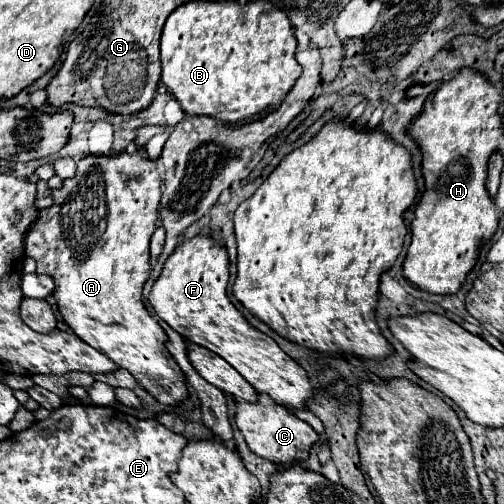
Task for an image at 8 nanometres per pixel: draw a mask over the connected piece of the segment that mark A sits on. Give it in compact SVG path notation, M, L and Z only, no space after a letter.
M137 148L135 152L117 152L117 154L109 154L109 156L101 156L101 170L99 170L99 156L83 156L79 162L77 162L77 174L73 178L67 178L63 180L63 186L59 190L51 190L51 198L53 198L53 206L45 208L45 210L39 210L39 216L37 220L29 226L27 234L25 234L25 256L33 258L37 262L37 274L47 274L55 280L55 290L53 290L53 296L57 300L57 308L65 320L65 324L83 340L87 342L89 346L93 346L95 350L103 352L105 356L109 356L113 362L117 362L121 368L129 370L138 383L157 400L161 400L163 404L177 404L181 402L183 398L187 398L187 384L185 384L185 378L183 378L183 372L181 368L177 366L177 362L171 358L171 354L167 352L165 348L165 342L167 342L167 336L163 332L163 328L157 324L155 318L151 318L151 314L145 310L143 306L143 284L147 282L147 278L151 276L151 264L149 264L149 240L159 224L159 200L161 200L161 176L157 172L157 162L147 158L145 156L145 150L143 148Z

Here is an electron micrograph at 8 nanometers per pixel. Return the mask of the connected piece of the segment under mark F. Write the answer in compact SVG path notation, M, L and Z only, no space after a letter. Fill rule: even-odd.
M203 232L195 238L183 240L167 258L165 268L153 284L147 300L179 336L221 356L257 392L269 394L279 406L285 408L307 408L307 400L311 400L311 384L307 380L307 372L303 372L303 368L299 368L299 364L295 364L295 360L291 360L273 338L253 328L243 318L243 314L231 304L227 296L227 282L227 250Z

